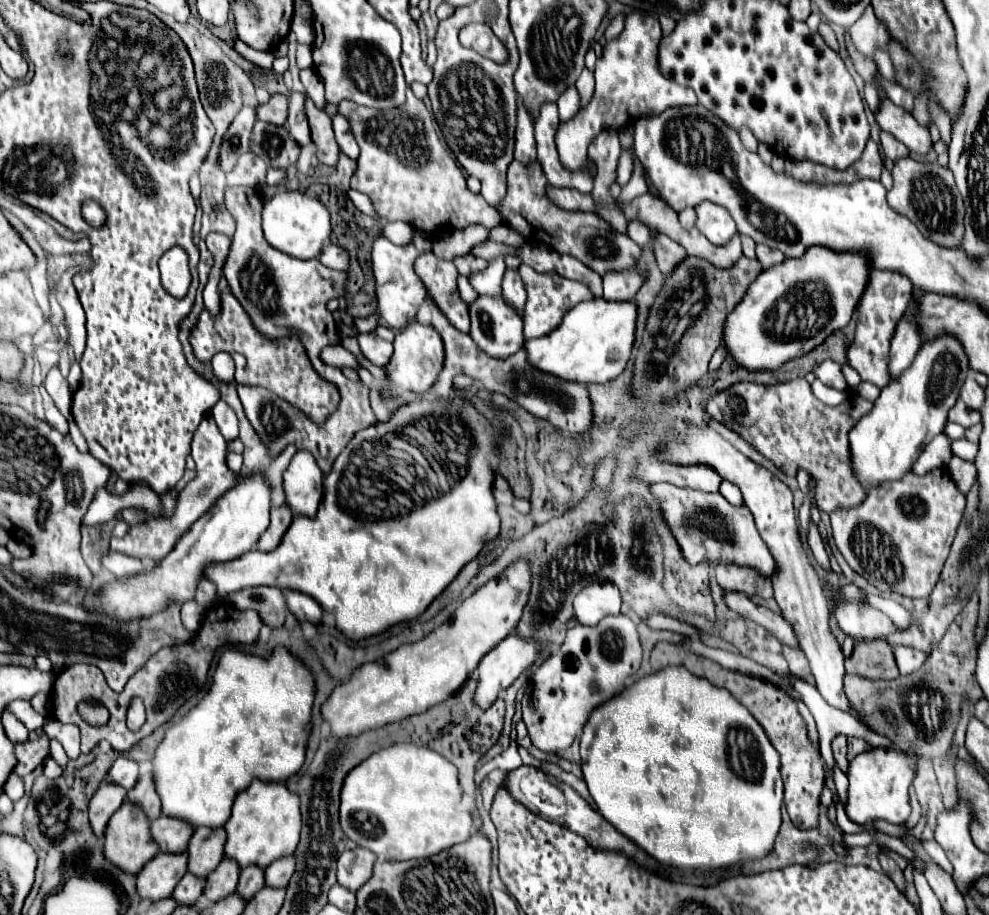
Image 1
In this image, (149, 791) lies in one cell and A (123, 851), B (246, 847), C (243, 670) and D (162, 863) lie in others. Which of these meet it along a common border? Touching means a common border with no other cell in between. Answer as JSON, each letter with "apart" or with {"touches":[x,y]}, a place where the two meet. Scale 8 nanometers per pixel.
{"A":{"touches":[141,808]},"B":"apart","C":{"touches":[157,793]},"D":"apart"}

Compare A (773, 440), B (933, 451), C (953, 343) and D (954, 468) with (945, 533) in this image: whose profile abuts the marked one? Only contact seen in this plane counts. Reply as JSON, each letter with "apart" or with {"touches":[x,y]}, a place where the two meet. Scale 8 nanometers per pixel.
{"A":{"touches":[850,506]},"B":{"touches":[927,472]},"C":{"touches":[889,480]},"D":{"touches":[955,482]}}

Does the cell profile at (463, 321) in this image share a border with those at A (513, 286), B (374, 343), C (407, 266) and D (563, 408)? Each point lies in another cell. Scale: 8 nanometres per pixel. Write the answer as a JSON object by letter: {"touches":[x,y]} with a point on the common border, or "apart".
{"A":"apart","B":"apart","C":{"touches":[416,273]},"D":{"touches":[446,318]}}

